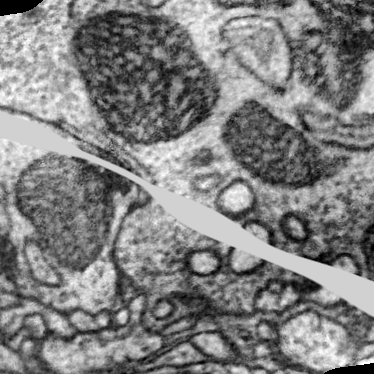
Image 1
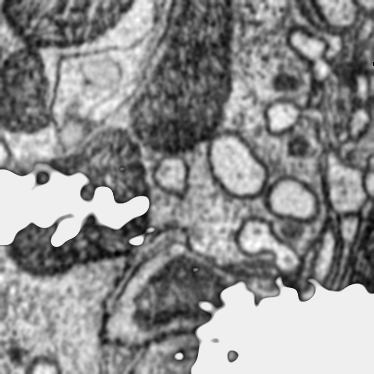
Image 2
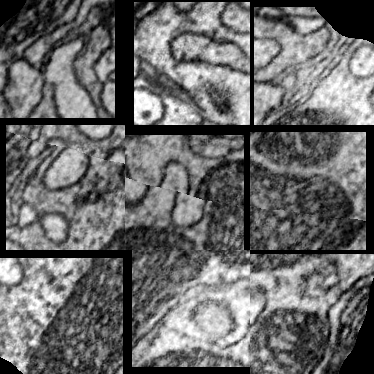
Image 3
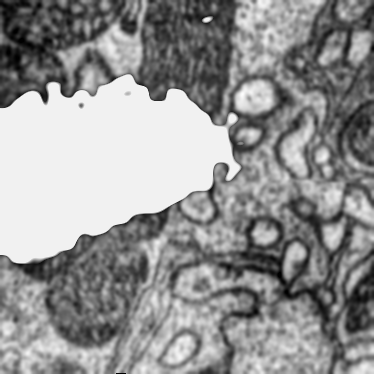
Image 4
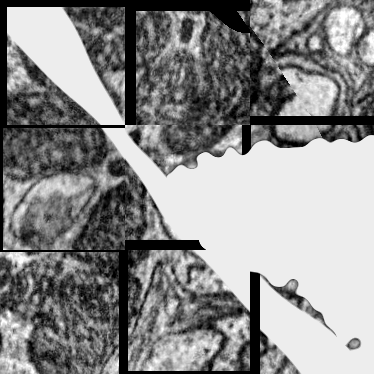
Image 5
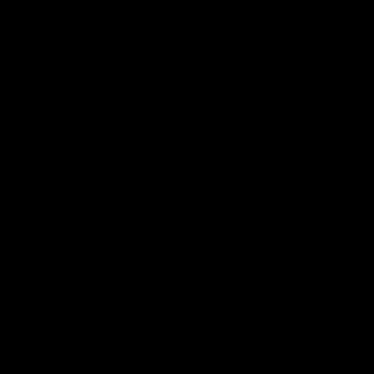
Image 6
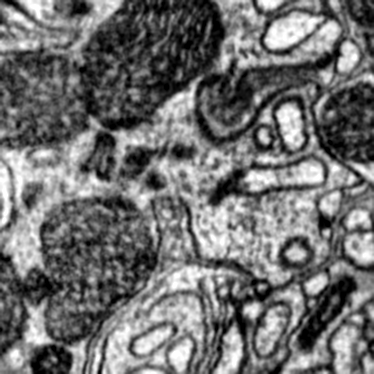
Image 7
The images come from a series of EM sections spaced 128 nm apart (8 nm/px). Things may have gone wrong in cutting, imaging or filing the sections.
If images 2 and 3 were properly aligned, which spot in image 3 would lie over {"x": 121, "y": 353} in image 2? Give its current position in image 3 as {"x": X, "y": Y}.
{"x": 311, "y": 73}

